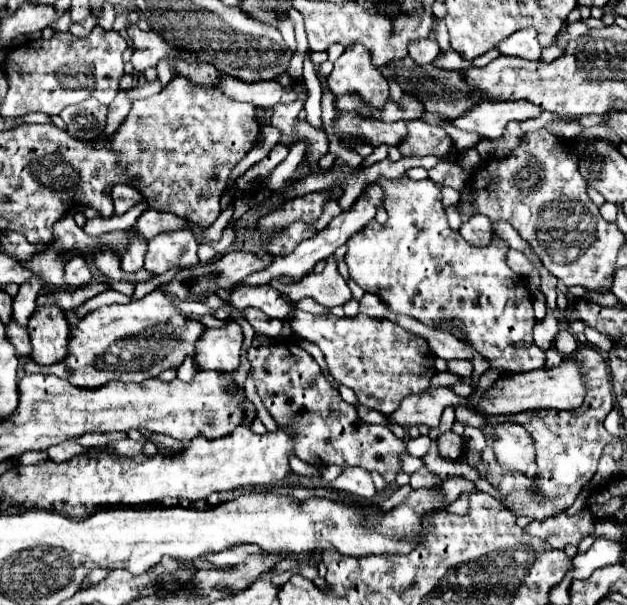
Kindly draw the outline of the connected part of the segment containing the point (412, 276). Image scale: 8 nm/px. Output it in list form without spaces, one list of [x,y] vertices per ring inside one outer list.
[[[407,176],[399,180],[377,180],[385,190],[385,210],[389,214],[385,224],[369,222],[363,230],[355,232],[347,240],[345,262],[351,278],[371,294],[377,294],[393,312],[407,314],[425,326],[441,328],[453,326],[463,332],[463,342],[477,354],[485,356],[491,368],[503,370],[501,378],[517,372],[529,372],[545,366],[545,352],[533,342],[536,322],[531,292],[527,280],[515,274],[505,264],[509,246],[493,236],[487,246],[471,246],[457,230],[447,224],[445,208],[441,204],[441,190],[433,180],[411,180]]]

